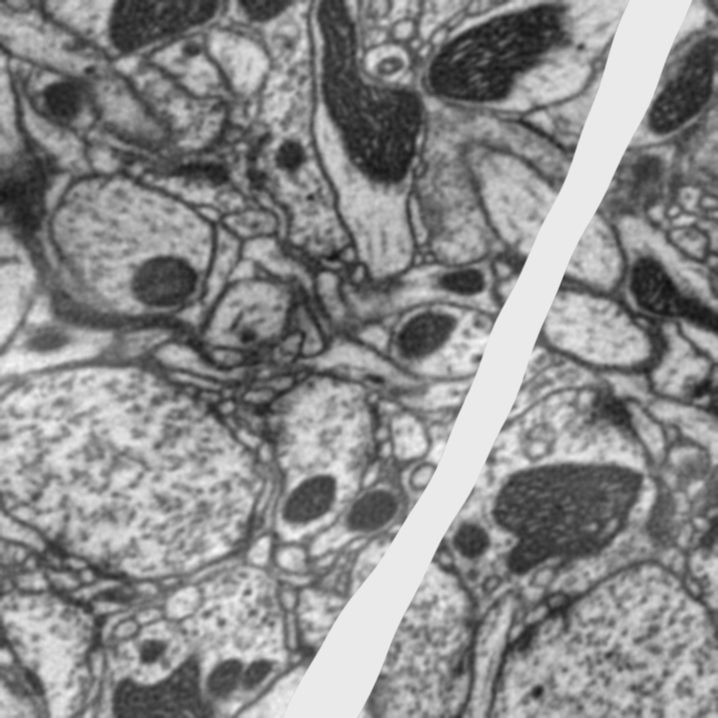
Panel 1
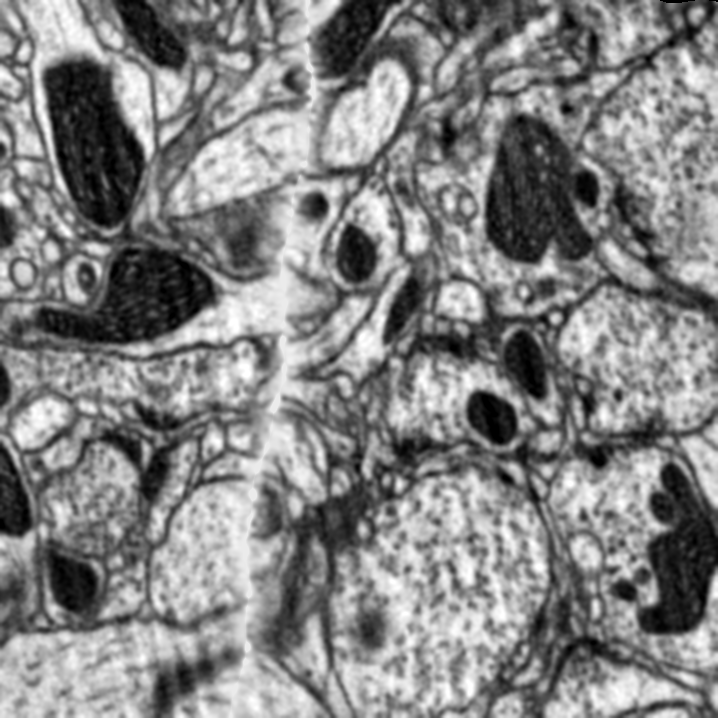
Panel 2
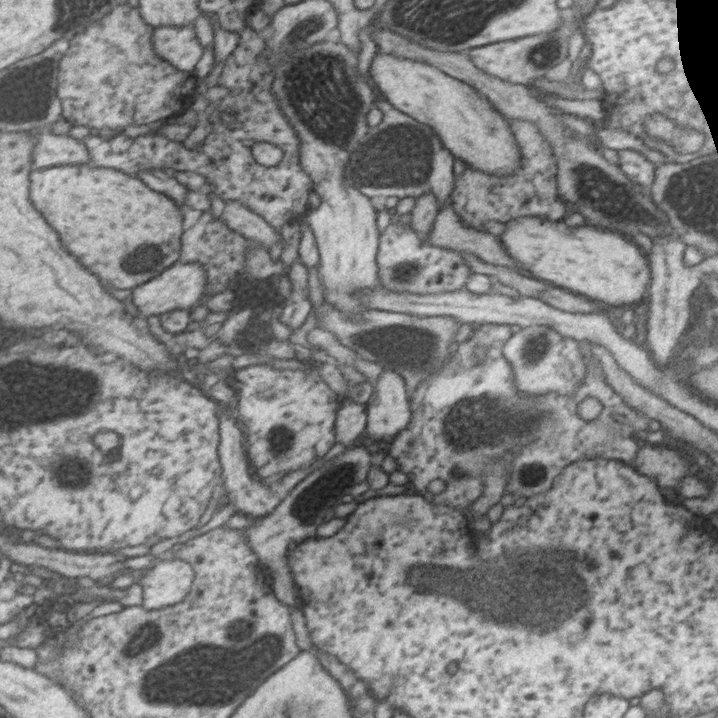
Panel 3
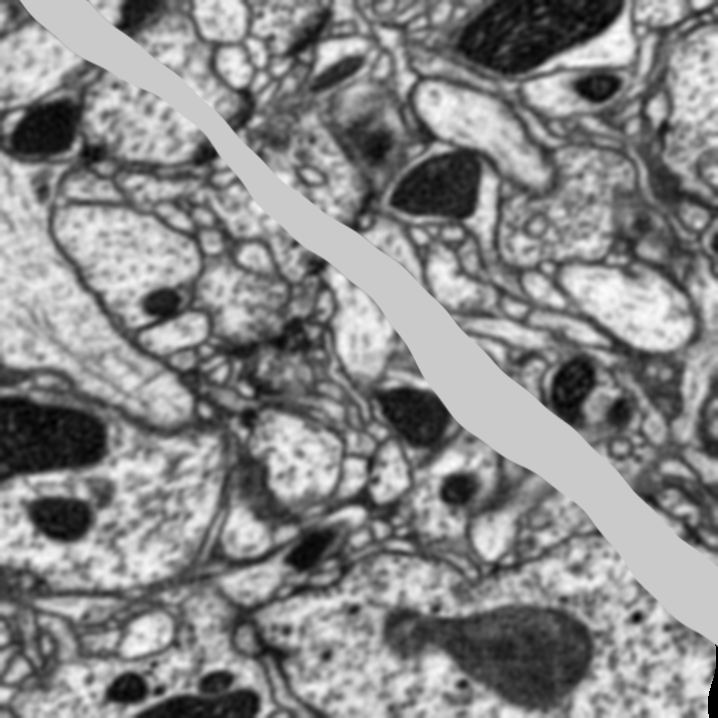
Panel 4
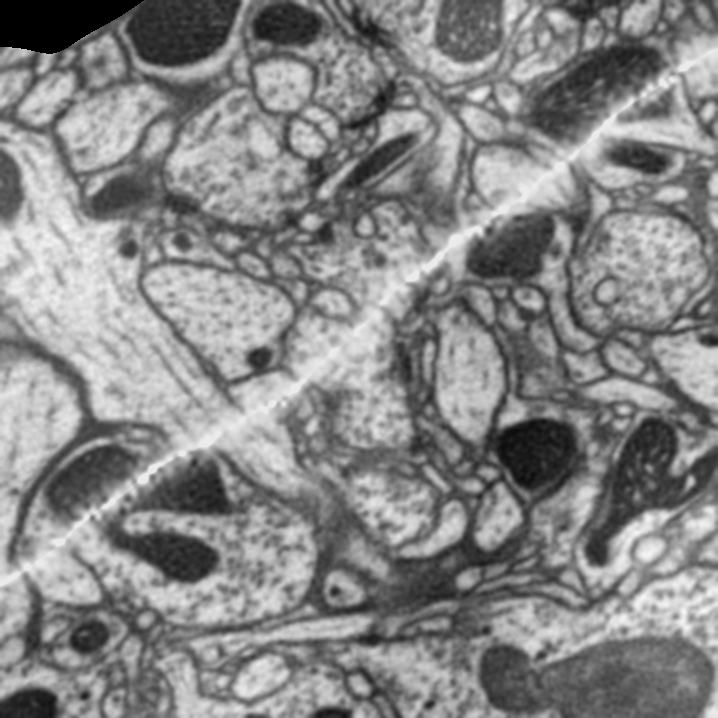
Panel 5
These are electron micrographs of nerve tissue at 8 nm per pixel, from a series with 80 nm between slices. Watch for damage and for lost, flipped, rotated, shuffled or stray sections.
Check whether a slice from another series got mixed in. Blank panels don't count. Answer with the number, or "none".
none

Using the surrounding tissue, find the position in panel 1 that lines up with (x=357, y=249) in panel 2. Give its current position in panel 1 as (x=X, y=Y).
(x=439, y=329)

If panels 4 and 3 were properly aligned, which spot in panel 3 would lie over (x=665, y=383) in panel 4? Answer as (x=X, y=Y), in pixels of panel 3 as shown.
(x=634, y=336)

